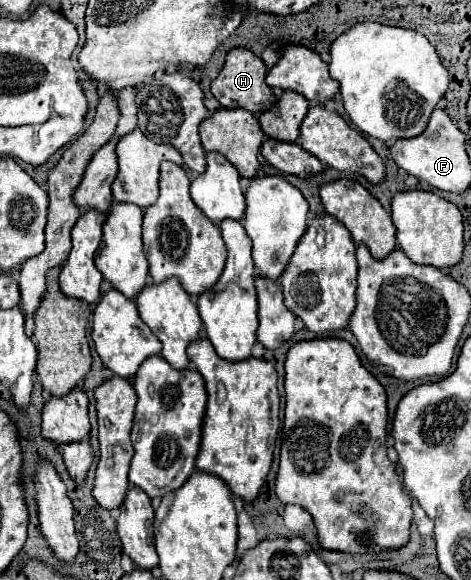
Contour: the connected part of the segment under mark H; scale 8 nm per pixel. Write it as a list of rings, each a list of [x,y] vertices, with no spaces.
[[[232,49],[228,55],[226,55],[226,63],[224,63],[224,69],[220,71],[220,75],[212,81],[212,95],[218,99],[218,103],[226,109],[246,109],[254,115],[262,113],[264,109],[272,107],[276,103],[276,95],[274,91],[266,85],[266,65],[264,61],[254,55],[252,51],[248,49]]]

